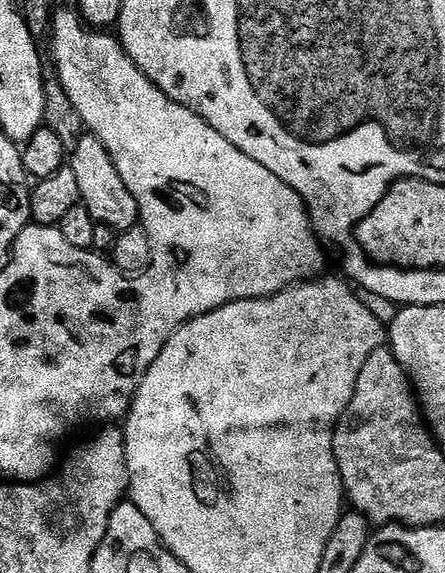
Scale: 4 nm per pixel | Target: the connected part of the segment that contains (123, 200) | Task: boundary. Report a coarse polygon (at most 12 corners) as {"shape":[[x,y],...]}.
{"shape":[[84,134],[69,154],[80,205],[116,234],[139,224],[109,152]]}

